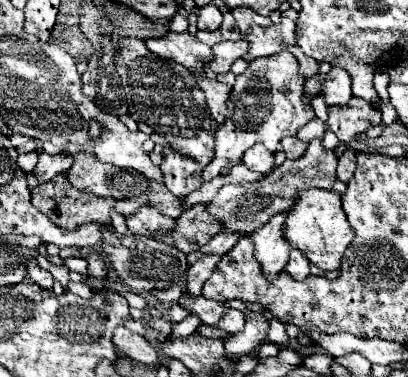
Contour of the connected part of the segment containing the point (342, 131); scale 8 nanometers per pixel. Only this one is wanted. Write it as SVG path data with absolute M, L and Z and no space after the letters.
M352 97L352 101L344 107L330 107L328 129L334 131L340 143L352 141L374 125L380 125L380 111L364 99Z

